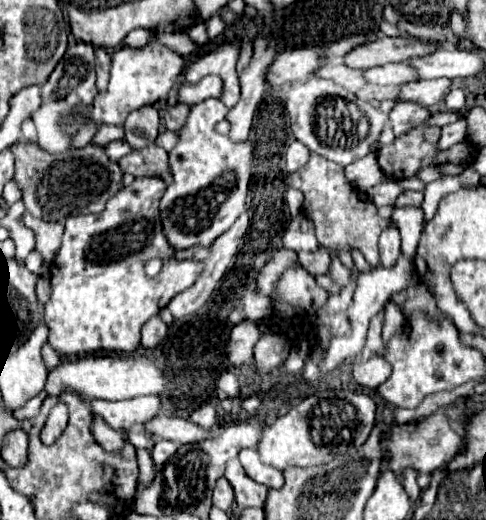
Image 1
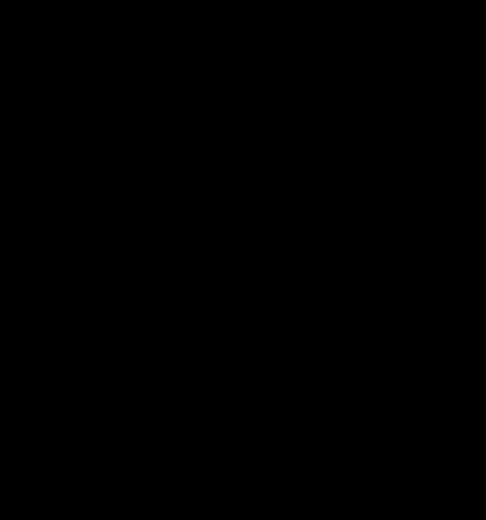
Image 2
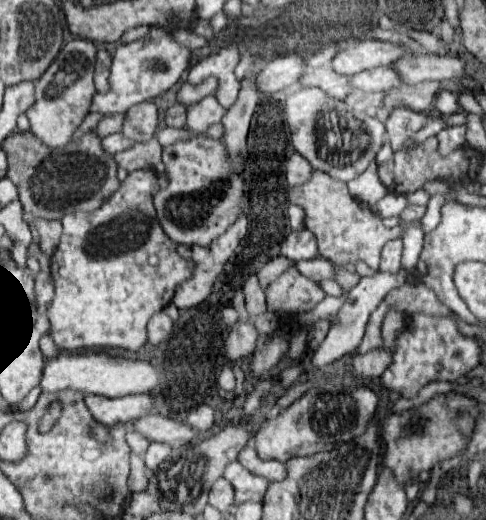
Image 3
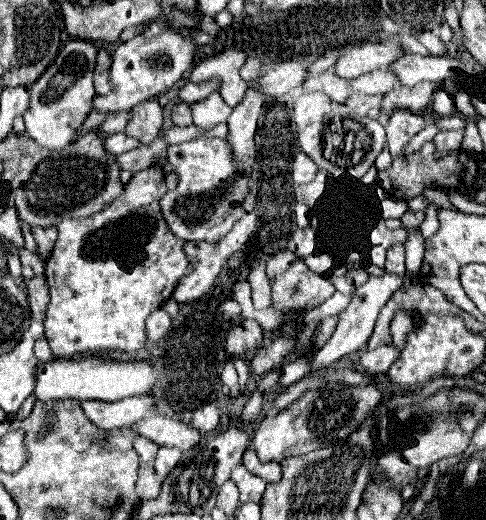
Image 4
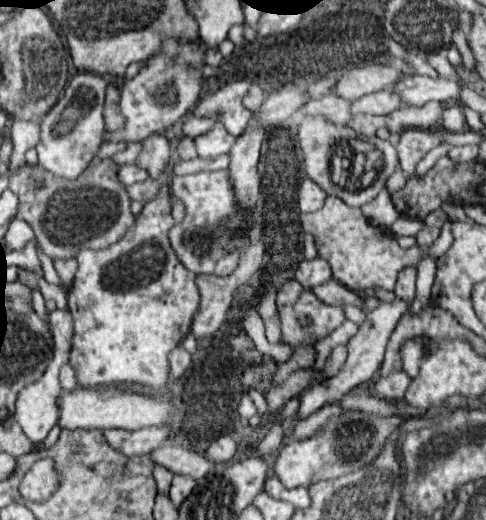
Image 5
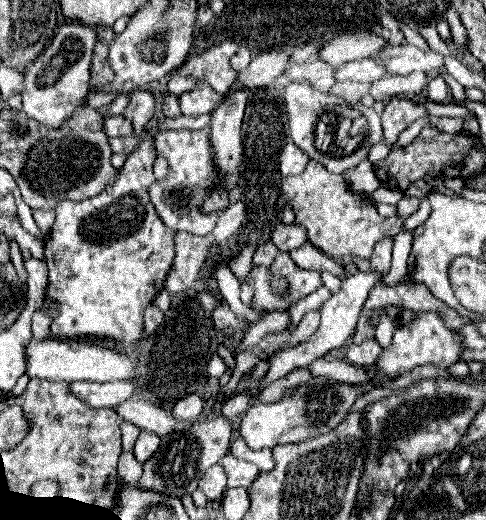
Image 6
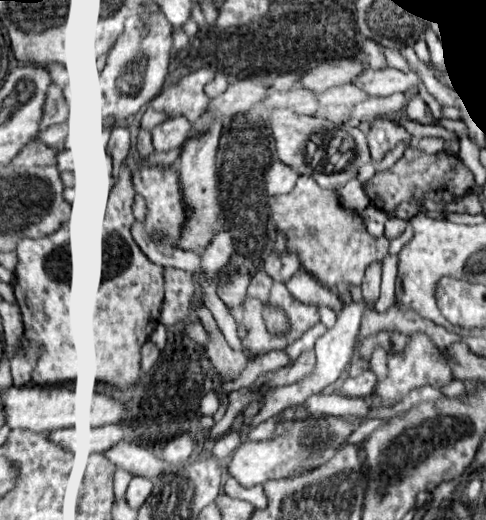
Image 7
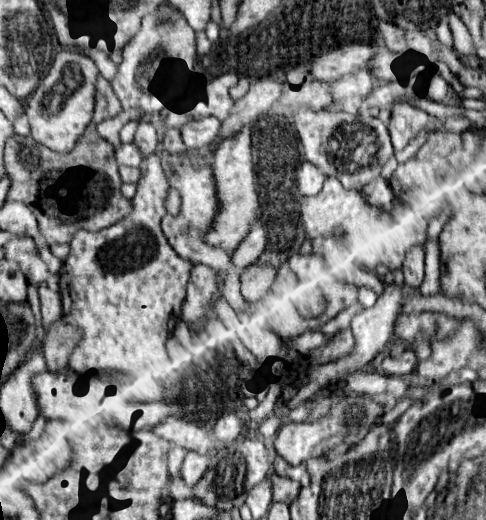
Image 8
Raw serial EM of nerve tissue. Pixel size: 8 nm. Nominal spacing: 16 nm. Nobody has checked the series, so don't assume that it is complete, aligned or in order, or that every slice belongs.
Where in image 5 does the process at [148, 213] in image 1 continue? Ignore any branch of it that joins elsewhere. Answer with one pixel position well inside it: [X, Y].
[133, 304]

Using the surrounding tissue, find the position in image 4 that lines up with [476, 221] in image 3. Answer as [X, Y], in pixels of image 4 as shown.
[475, 226]

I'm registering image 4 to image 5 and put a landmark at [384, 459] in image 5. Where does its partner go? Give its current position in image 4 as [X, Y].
[356, 435]

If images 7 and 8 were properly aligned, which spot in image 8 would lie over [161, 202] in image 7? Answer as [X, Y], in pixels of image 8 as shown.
[195, 194]

